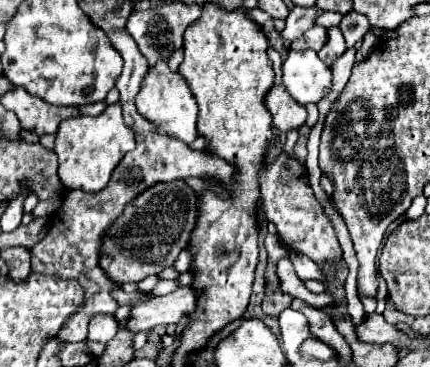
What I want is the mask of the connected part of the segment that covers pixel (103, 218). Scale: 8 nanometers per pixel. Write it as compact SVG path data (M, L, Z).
M124 29L112 31L112 33L108 33L108 37L110 37L114 49L118 49L124 59L124 69L116 81L116 87L120 89L120 103L122 103L125 124L135 132L136 149L126 153L126 157L114 169L110 183L100 193L66 191L62 207L54 215L50 215L48 235L38 245L32 247L32 271L34 273L50 273L50 275L56 275L62 279L78 279L86 291L84 305L78 309L76 315L72 315L68 319L68 323L64 325L64 329L58 335L60 339L70 341L70 343L86 341L88 323L92 321L94 315L114 313L118 309L118 303L110 297L110 291L118 285L112 283L106 277L106 273L100 269L98 257L100 257L100 243L102 243L102 235L104 235L106 227L110 225L110 221L114 221L118 217L118 213L124 211L126 203L130 203L136 195L140 195L148 187L162 183L162 181L186 179L190 175L194 175L194 177L208 175L214 181L230 183L234 177L234 167L230 163L226 163L220 157L206 153L206 151L192 151L186 143L178 141L176 137L166 137L166 135L158 133L158 129L154 129L154 125L150 125L150 121L146 121L146 117L138 113L138 109L134 105L134 97L136 97L140 83L148 71L148 61L142 57L142 53L138 51L138 45L134 45L134 39Z

